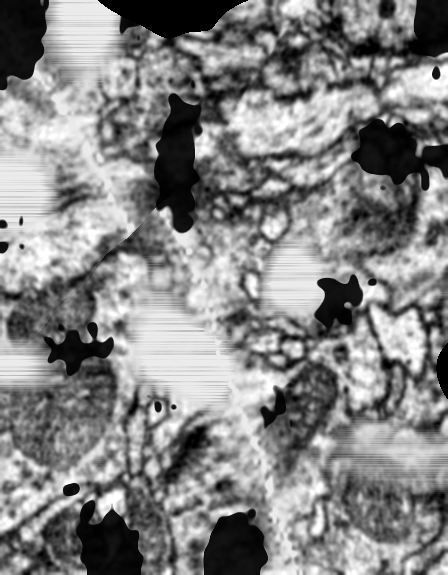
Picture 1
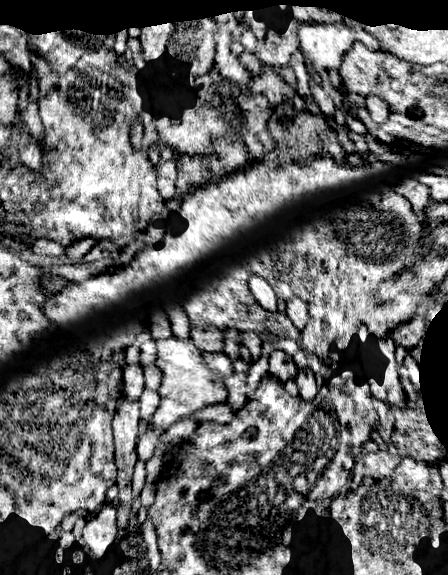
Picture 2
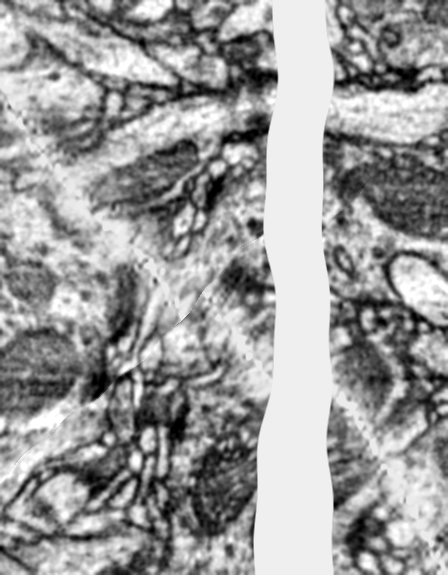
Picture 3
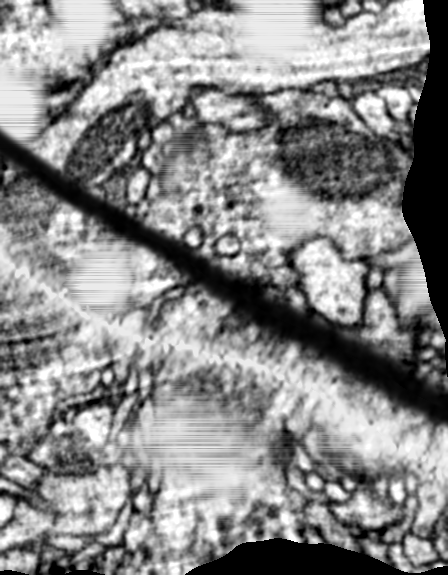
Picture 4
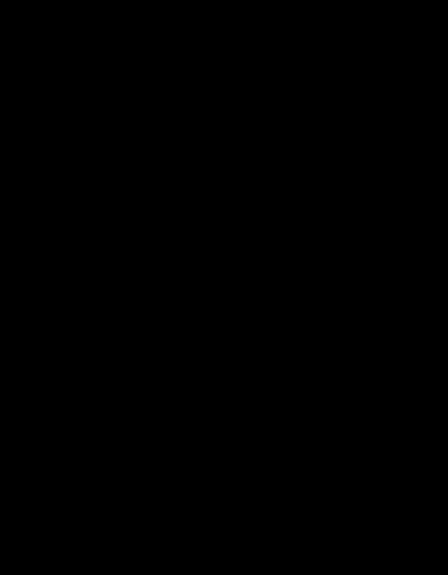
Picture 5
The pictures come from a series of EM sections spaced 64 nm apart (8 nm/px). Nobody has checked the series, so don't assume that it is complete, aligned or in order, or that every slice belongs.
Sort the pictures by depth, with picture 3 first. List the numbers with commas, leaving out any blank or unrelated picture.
3, 4, 2, 1

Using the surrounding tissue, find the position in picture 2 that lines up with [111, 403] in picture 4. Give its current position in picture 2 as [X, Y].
[113, 519]

